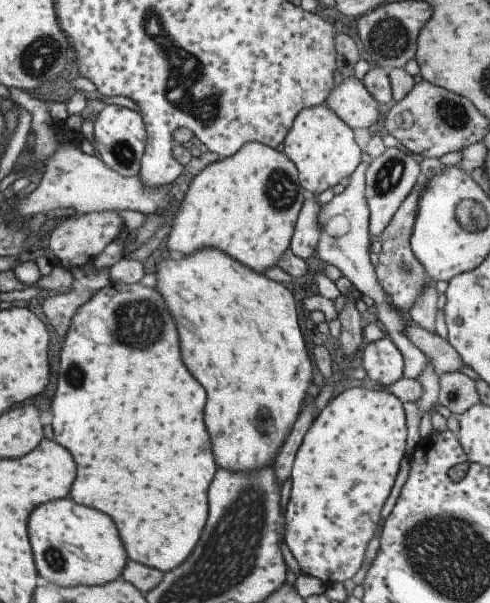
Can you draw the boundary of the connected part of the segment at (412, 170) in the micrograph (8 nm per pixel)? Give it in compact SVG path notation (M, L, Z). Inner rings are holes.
M388 147L376 158L373 158L365 170L365 196L368 208L368 232L372 239L378 238L379 234L388 226L394 212L398 210L402 200L410 194L414 184L421 178L420 169L416 160L406 151L396 147Z

